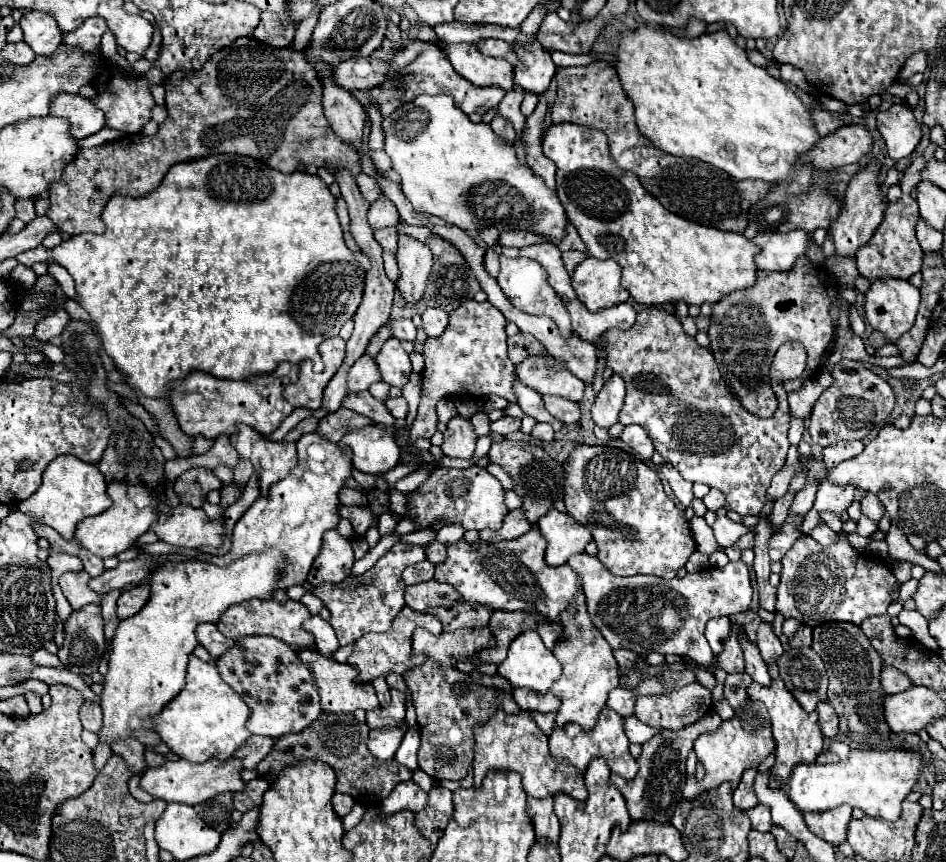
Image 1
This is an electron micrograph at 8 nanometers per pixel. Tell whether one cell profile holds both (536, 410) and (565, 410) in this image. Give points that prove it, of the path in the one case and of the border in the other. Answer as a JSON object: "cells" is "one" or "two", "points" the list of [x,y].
{"cells":"two","points":[[543,395],[542,400],[544,401],[546,410],[552,416],[554,416],[554,418],[558,418],[558,420],[561,420],[566,426]]}

